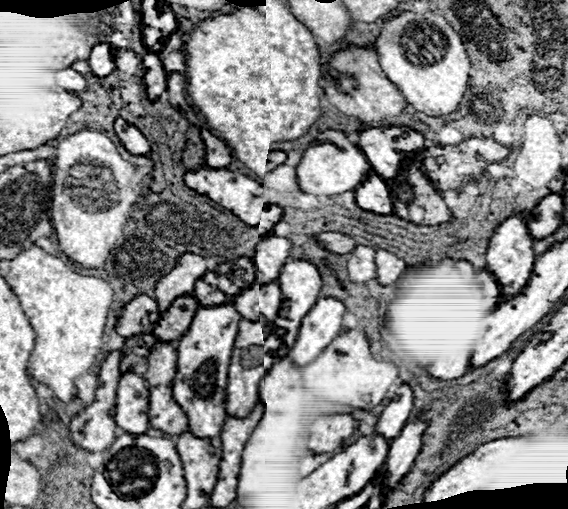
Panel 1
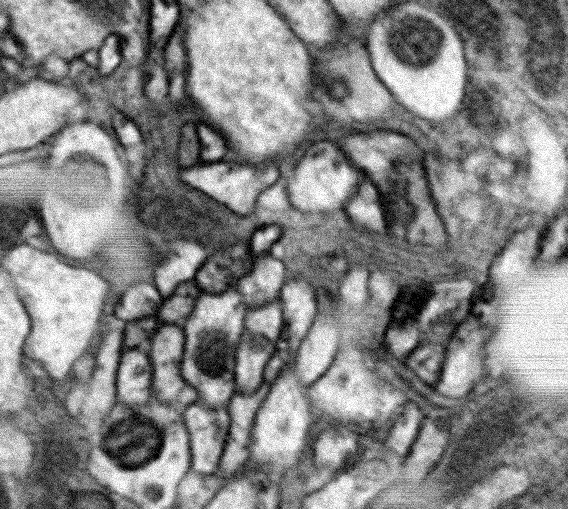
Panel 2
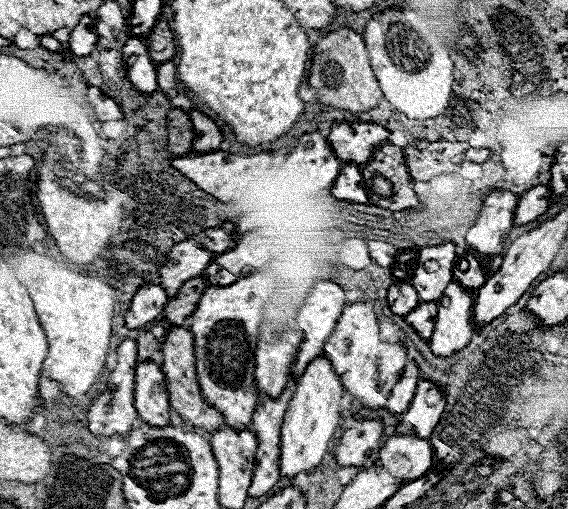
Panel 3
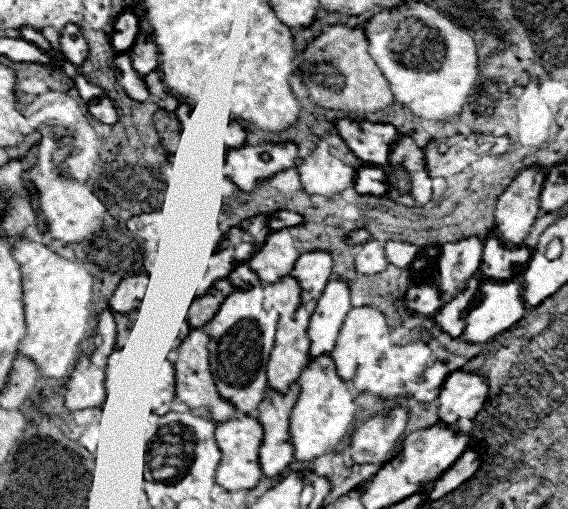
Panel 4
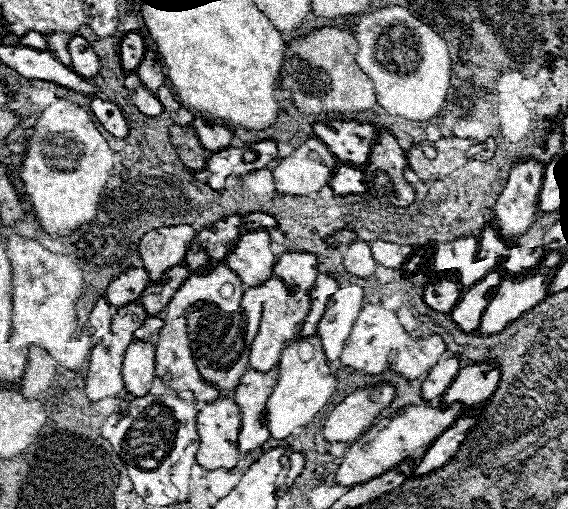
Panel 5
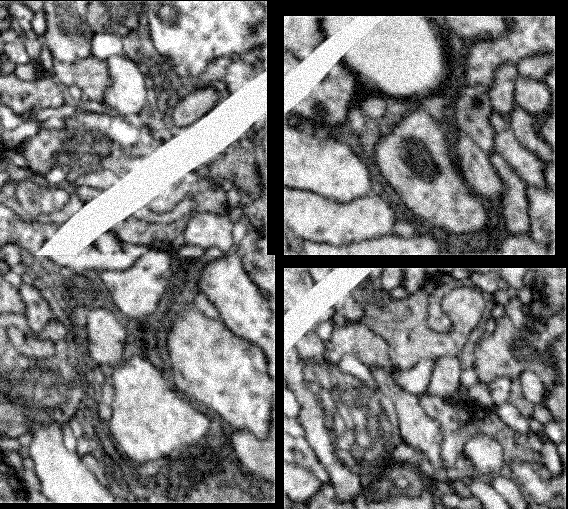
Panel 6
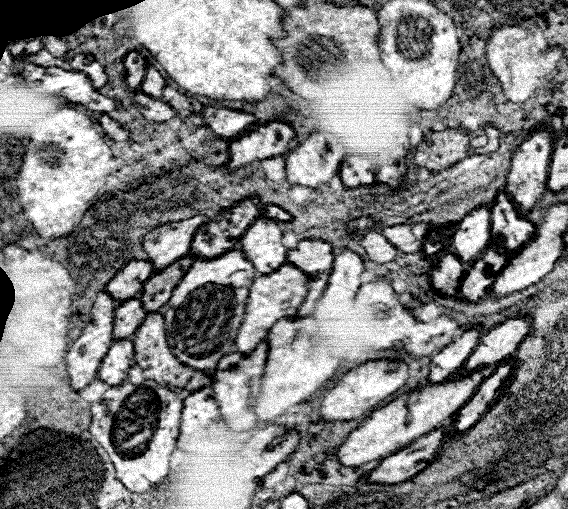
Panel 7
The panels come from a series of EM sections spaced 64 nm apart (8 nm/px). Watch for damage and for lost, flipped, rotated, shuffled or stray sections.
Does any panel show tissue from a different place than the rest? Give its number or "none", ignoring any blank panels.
6

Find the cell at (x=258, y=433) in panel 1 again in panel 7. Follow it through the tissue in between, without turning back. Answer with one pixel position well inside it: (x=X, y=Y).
(x=297, y=370)

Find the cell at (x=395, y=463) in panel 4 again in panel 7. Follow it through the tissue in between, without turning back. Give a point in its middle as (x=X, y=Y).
(x=393, y=426)

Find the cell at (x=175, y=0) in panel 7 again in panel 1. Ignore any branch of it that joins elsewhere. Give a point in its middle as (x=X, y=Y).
(x=261, y=95)

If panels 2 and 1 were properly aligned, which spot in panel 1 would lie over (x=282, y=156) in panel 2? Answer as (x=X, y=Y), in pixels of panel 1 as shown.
(x=288, y=139)

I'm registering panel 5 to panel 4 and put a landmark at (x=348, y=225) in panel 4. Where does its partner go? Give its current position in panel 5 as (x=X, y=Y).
(x=328, y=230)

